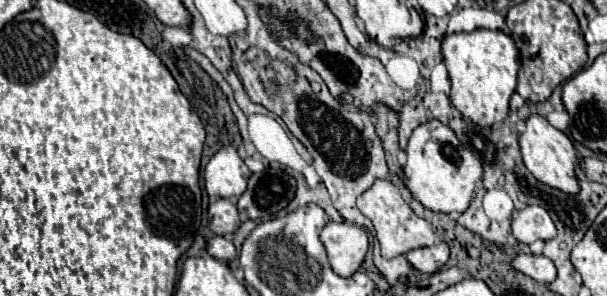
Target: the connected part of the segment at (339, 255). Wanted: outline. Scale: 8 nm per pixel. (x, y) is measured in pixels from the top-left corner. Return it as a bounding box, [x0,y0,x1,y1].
[321,222,369,278]

